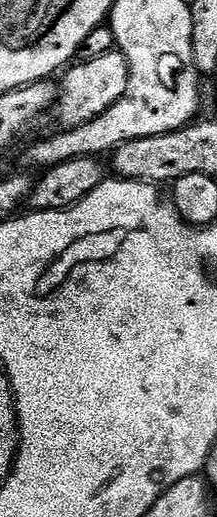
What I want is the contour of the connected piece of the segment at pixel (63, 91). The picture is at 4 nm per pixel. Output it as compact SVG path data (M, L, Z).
M119 49L106 52L97 58L85 57L83 61L69 65L63 75L64 83L61 81L58 86L58 105L54 115L56 114L57 120L61 122L59 125L65 130L75 130L82 124L90 124L95 118L102 116L102 112L114 108L114 104L125 101L127 94L124 93L132 82L128 61Z

